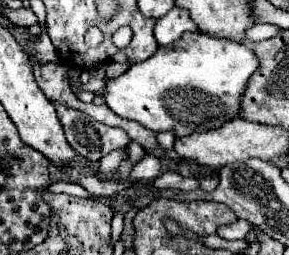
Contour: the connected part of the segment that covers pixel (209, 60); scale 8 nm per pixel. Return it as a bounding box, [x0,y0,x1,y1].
[105,32,259,138]

